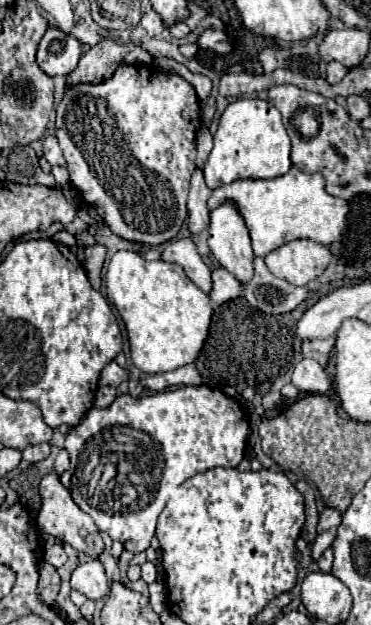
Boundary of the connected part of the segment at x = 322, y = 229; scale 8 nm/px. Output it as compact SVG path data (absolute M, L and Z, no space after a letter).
M292 167L286 175L256 181L244 179L228 185L220 185L212 189L208 199L208 209L214 211L222 203L234 203L240 211L240 217L246 223L246 229L252 239L254 255L266 257L276 247L290 243L294 239L312 239L322 245L330 245L338 241L346 229L348 203L344 199L332 197L324 191L324 177L320 173L302 173Z

